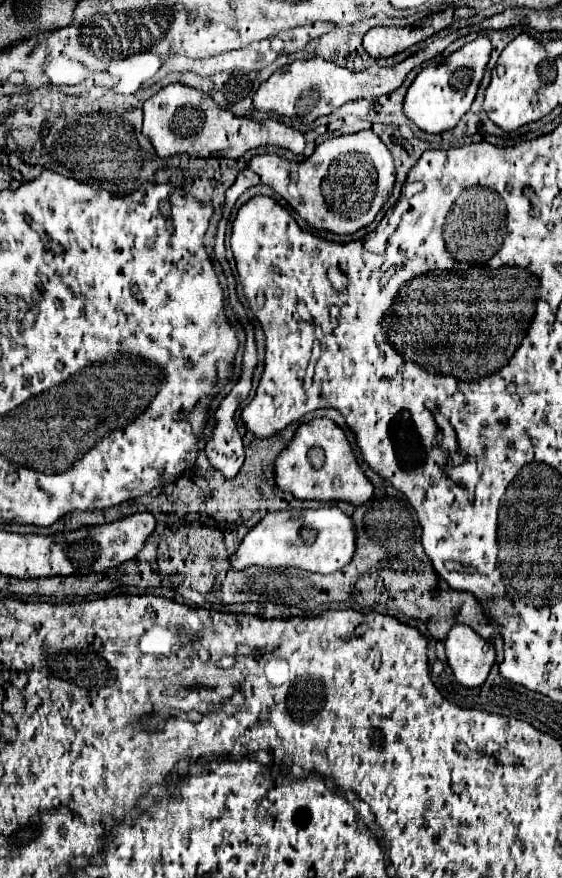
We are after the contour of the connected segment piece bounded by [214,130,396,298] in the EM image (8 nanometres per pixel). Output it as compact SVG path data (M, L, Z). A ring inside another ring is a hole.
M362 130L356 134L344 134L316 146L312 156L302 162L286 160L278 154L256 154L248 162L246 170L242 170L236 182L226 190L224 214L216 232L214 252L218 262L224 268L224 274L230 284L230 294L236 298L236 280L224 256L224 232L238 196L258 184L270 186L276 194L286 198L286 202L316 230L330 230L334 234L354 234L362 226L370 224L384 202L390 198L396 182L396 168L390 150L386 144L370 130Z

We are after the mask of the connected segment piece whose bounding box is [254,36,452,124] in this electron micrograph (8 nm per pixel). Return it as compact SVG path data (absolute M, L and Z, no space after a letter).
M452 36L438 38L396 66L390 66L390 68L370 66L360 72L352 72L344 66L336 66L334 62L326 62L324 58L294 60L292 64L276 70L266 82L260 84L260 88L254 96L254 104L260 110L276 110L282 116L288 116L292 120L302 120L308 124L308 122L316 120L318 116L330 114L332 110L340 108L342 104L346 104L350 100L360 100L360 98L372 100L372 98L394 92L396 88L402 86L402 82L410 74L410 70L414 70L422 62L434 58L436 54L440 54L450 42L452 42Z

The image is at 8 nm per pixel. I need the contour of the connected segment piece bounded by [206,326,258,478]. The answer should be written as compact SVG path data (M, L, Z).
M252 326L246 328L248 330L248 342L246 342L246 352L244 352L244 360L242 360L242 376L238 380L238 384L232 388L232 392L222 400L220 408L216 410L216 428L214 428L214 434L212 434L212 440L206 444L206 456L210 460L210 464L220 470L224 474L224 478L234 478L244 462L244 444L242 444L242 436L236 428L236 410L242 402L242 396L248 396L250 390L252 390L252 376L254 376L254 368L258 364L258 354L256 354L256 340L254 340L254 330Z

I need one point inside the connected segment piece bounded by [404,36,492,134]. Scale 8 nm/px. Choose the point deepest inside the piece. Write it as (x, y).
(440, 96)

